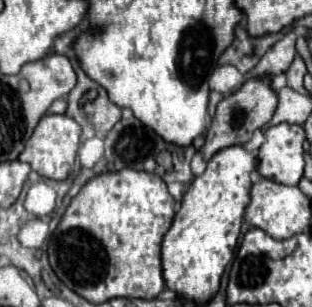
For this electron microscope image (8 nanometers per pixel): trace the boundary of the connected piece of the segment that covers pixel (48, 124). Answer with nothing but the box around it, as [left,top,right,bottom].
[19,115,81,181]

